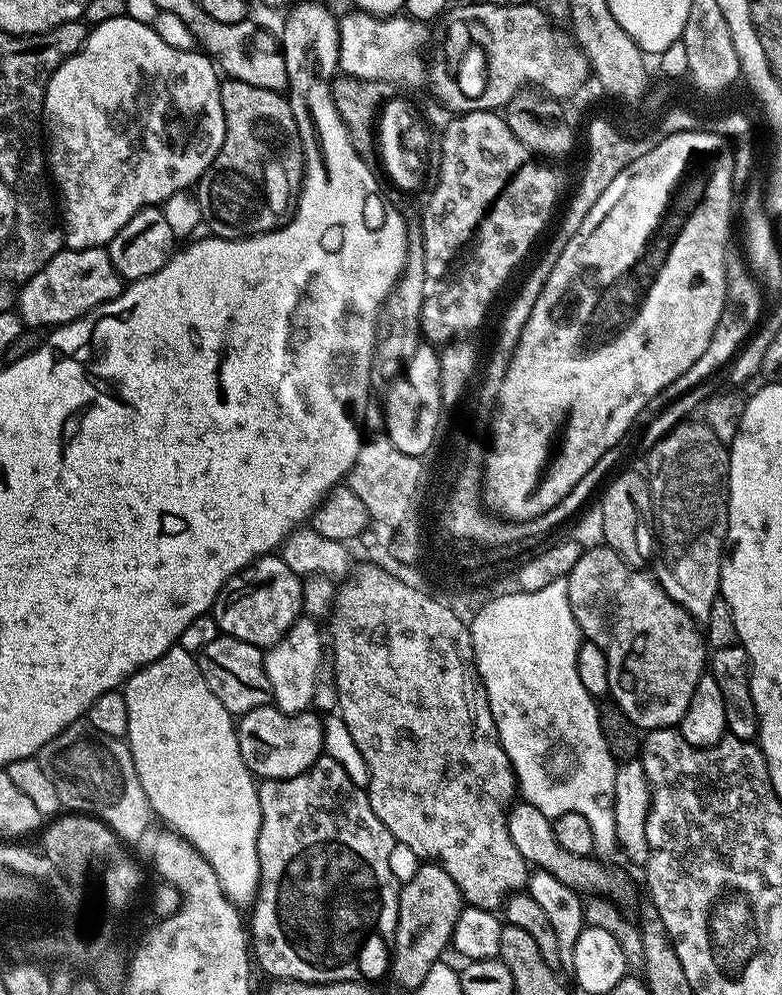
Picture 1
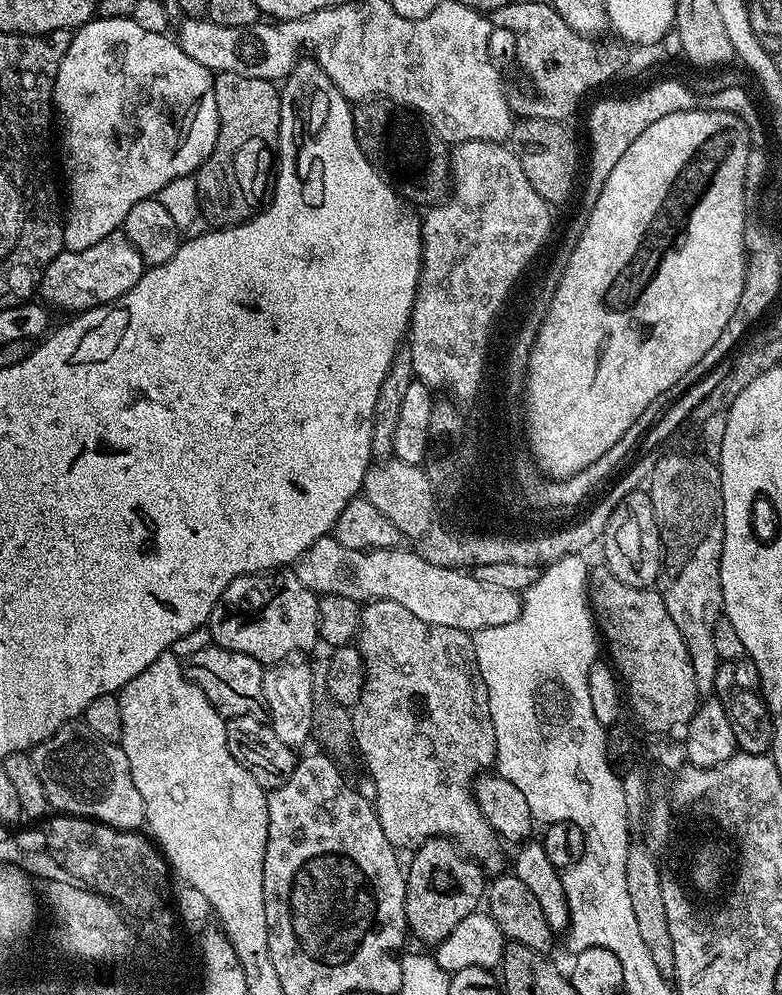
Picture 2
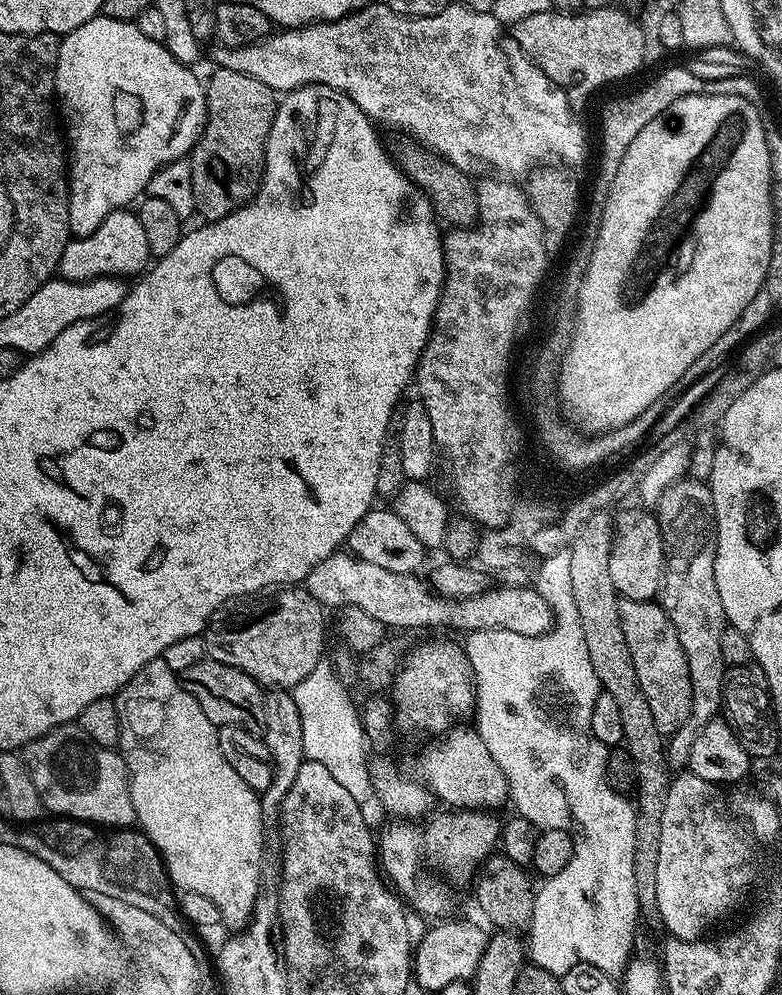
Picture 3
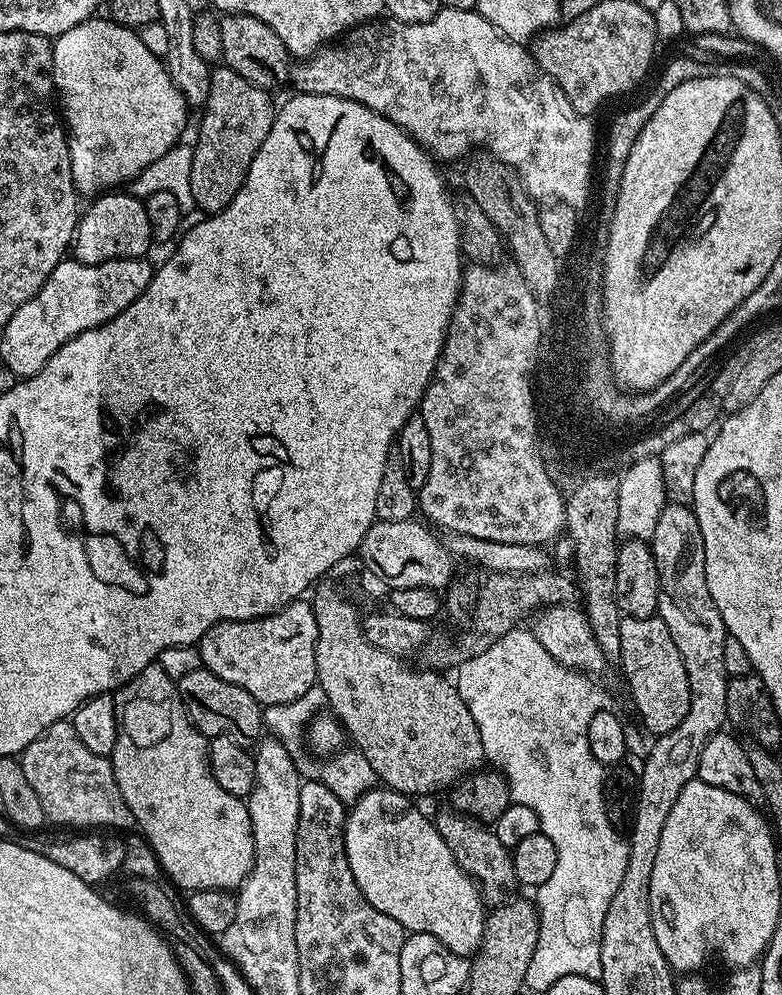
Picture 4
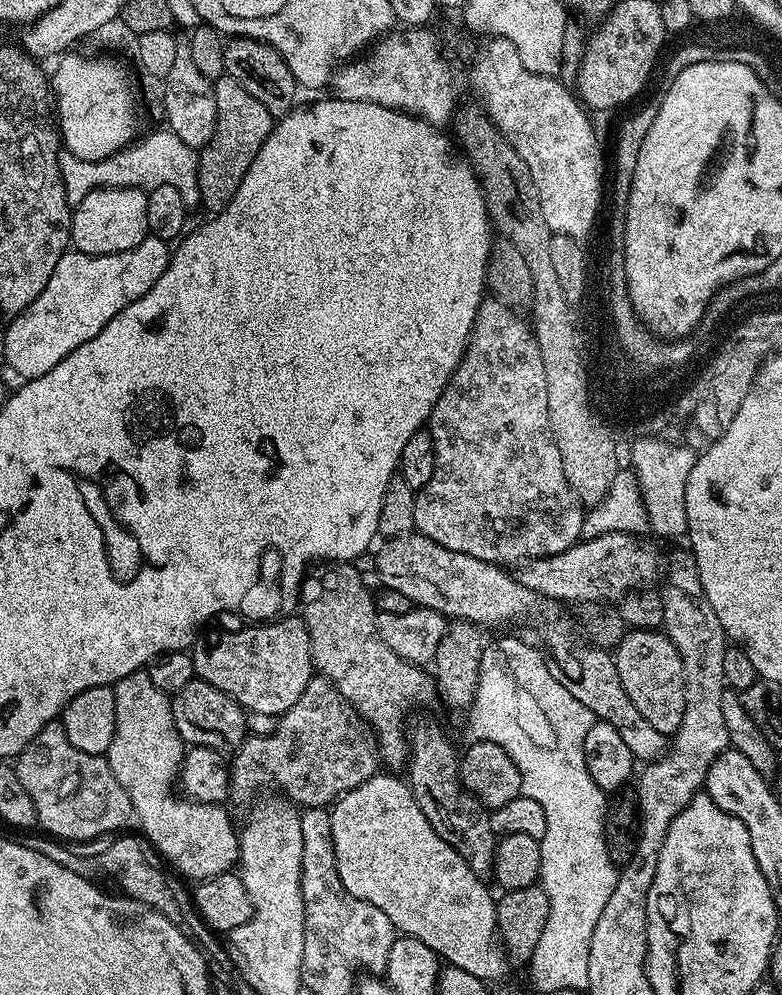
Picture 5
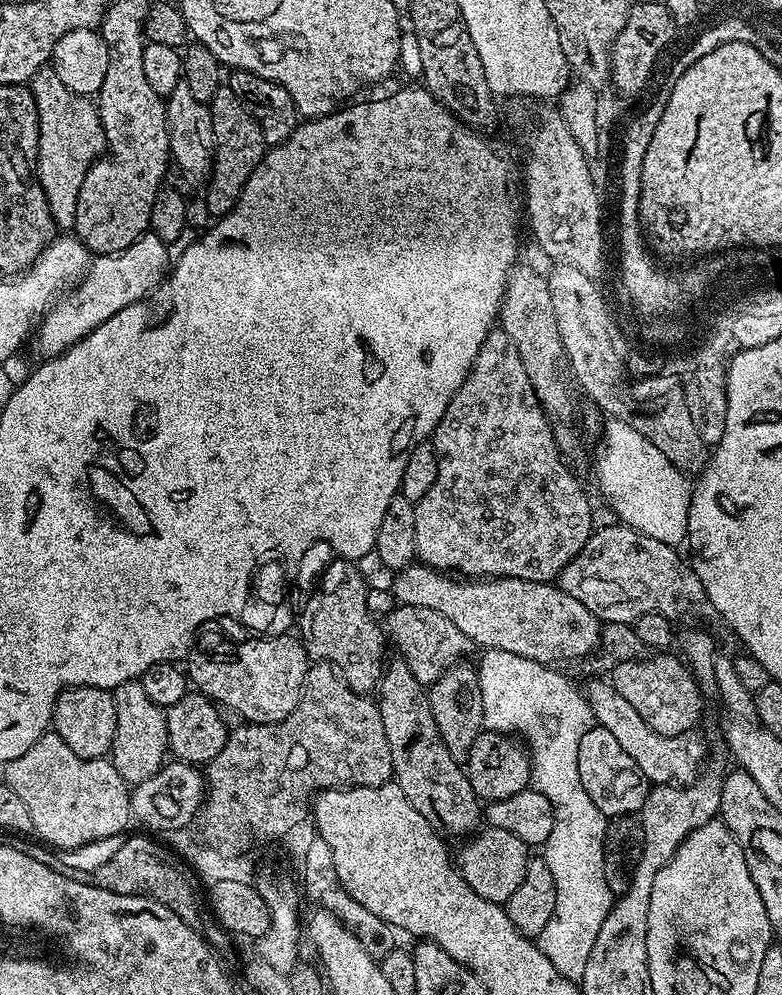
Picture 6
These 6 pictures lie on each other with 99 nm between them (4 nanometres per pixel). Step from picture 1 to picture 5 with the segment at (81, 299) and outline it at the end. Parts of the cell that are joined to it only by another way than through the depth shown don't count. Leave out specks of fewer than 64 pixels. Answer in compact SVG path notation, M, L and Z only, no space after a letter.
M99 188L72 210L72 239L75 251L91 256L129 252L141 244L149 235L146 206L148 192L142 188Z

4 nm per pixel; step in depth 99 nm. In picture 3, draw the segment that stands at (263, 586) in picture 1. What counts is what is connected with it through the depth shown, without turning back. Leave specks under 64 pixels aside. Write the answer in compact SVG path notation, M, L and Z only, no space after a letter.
M284 586L268 595L217 612L202 633L204 651L207 659L242 670L265 689L292 690L325 655L326 609L304 586Z

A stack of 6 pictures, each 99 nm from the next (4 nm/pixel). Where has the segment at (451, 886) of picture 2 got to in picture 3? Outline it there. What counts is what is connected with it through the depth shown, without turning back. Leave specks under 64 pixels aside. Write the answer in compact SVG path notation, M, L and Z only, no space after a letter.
M492 810L440 811L444 812L438 813L436 817L433 815L427 821L429 824L423 825L422 828L422 839L427 863L449 885L471 885L475 881L480 869L483 868L484 861L497 851L500 844L501 817L496 817L499 815Z

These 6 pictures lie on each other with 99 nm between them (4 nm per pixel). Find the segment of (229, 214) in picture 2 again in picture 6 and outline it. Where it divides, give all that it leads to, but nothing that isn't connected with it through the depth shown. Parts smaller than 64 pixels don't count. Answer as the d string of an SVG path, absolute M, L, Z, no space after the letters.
M221 86L214 94L210 107L216 135L216 156L212 159L212 174L206 181L208 193L204 196L204 204L212 218L219 218L234 210L240 201L250 174L254 174L264 158L266 145L258 122L231 87Z

